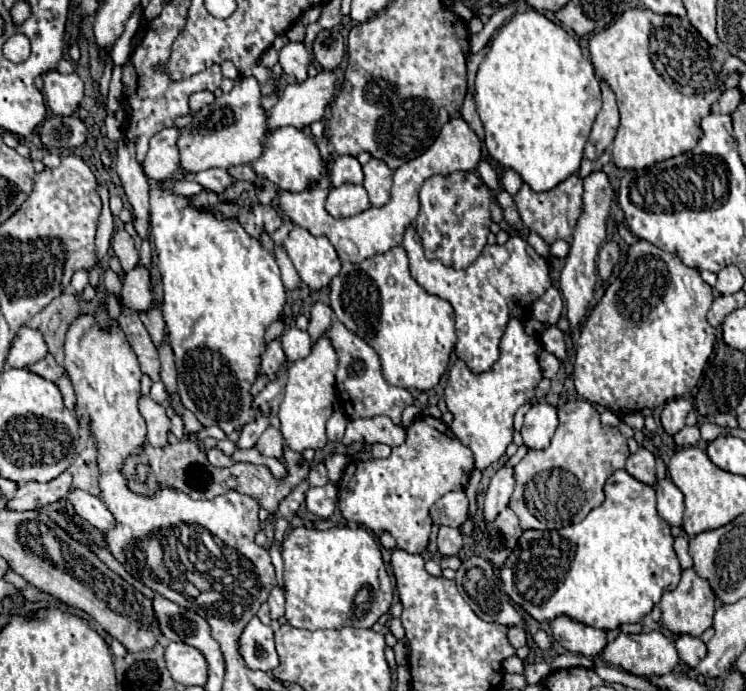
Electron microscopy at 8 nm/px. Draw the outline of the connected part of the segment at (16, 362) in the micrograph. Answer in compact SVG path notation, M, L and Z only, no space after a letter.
M20 328L10 344L4 368L26 368L28 364L44 358L46 354L48 348L44 344L42 334L32 328Z

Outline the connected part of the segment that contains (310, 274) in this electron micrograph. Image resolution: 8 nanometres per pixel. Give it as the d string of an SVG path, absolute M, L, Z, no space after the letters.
M294 226L284 240L284 248L300 276L300 280L312 290L320 292L330 286L332 278L340 274L340 260L328 238L316 238L308 230Z

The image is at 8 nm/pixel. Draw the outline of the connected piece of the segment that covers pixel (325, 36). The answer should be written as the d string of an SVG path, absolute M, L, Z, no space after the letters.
M336 28L322 30L312 44L312 52L320 70L338 70L346 54L346 40Z

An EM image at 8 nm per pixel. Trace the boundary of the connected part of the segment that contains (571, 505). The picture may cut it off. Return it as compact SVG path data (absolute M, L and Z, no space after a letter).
M570 400L558 408L558 428L546 450L528 450L528 454L514 466L516 488L510 498L510 508L520 518L522 530L554 530L568 524L580 522L592 508L604 502L604 482L614 472L624 468L628 458L626 436L618 428L604 426L598 418L596 408L588 400Z

